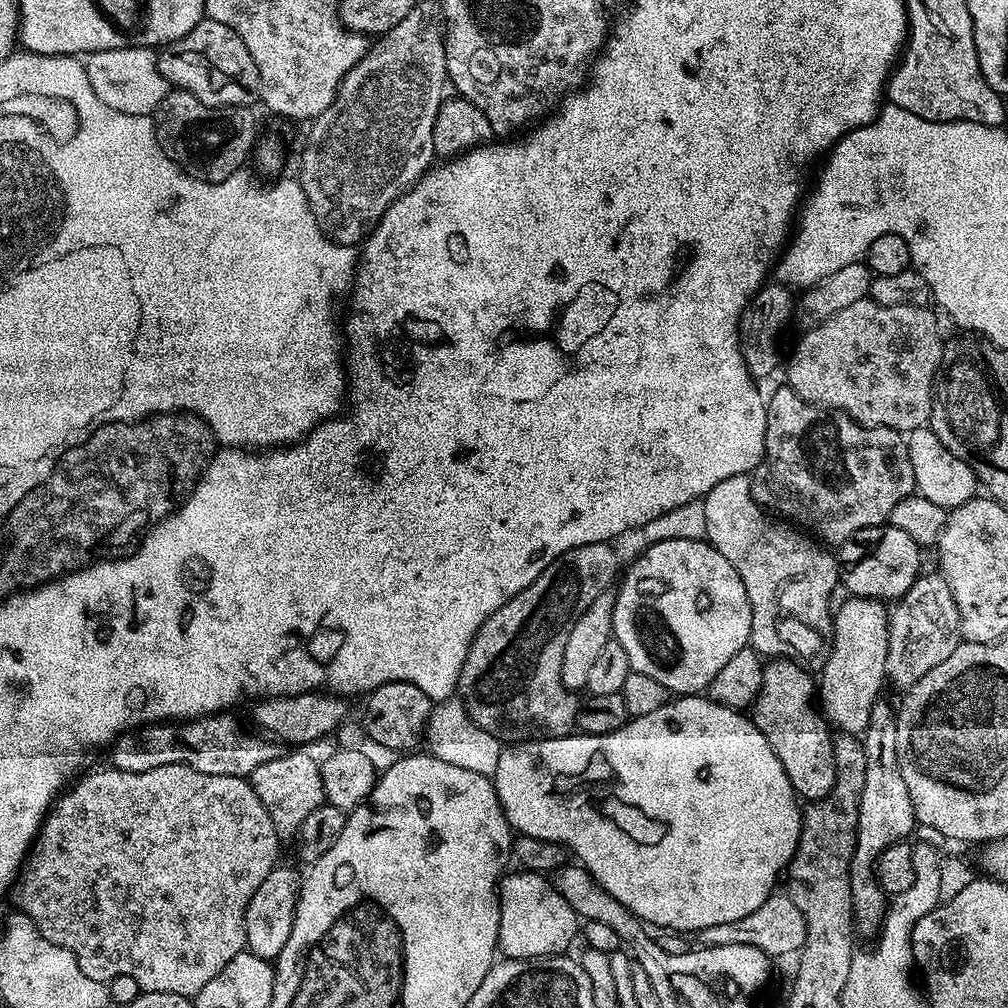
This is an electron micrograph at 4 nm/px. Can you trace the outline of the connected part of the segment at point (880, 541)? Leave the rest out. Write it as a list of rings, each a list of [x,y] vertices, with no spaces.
[[[882,523],[877,528],[858,530],[838,548],[838,580],[844,584],[852,596],[865,596],[868,600],[895,602],[914,586],[916,577],[921,575],[921,545],[898,530],[890,523]]]

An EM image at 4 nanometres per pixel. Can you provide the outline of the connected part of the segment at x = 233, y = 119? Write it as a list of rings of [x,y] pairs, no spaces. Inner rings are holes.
[[[181,90],[169,91],[166,98],[156,108],[154,123],[156,125],[156,137],[161,150],[166,153],[175,164],[183,168],[184,173],[199,180],[205,180],[213,184],[230,178],[230,174],[241,171],[245,167],[244,159],[249,159],[254,145],[257,143],[256,116],[251,107],[222,107],[204,105],[194,96]]]

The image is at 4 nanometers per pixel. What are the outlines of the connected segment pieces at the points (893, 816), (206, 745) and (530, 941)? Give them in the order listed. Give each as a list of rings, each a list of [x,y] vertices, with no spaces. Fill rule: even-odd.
[[[881,698],[876,701],[870,714],[870,722],[862,733],[866,754],[866,782],[862,786],[856,827],[856,849],[852,865],[848,867],[852,915],[855,923],[864,928],[875,929],[884,919],[886,897],[876,881],[876,863],[886,846],[907,841],[913,835],[918,821],[914,806],[910,802],[910,790],[898,770],[898,730],[896,729],[897,709]]]
[[[232,714],[199,716],[196,720],[145,724],[116,737],[111,745],[111,767],[123,772],[145,772],[158,766],[181,764],[202,774],[251,777],[262,762],[270,762],[282,755],[282,748],[275,739],[255,731],[240,728]]]
[[[509,871],[498,885],[499,951],[510,960],[540,960],[543,956],[567,953],[572,939],[578,936],[577,909],[572,909],[571,902],[548,881],[551,879],[547,875],[515,871]]]

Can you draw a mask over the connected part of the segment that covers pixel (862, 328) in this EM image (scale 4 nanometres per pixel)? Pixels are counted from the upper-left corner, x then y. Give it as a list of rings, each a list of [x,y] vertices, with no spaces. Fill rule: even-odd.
[[[865,298],[863,300],[859,300],[858,302],[854,302],[851,306],[846,306],[846,310],[838,310],[838,314],[834,314],[833,316],[829,316],[827,320],[819,321],[815,326],[817,328],[812,328],[808,333],[805,334],[804,337],[801,338],[800,341],[796,344],[796,349],[792,352],[792,357],[787,357],[786,360],[786,368],[788,364],[788,380],[786,380],[787,387],[793,388],[804,401],[808,404],[817,405],[825,410],[839,410],[843,415],[849,416],[854,422],[858,422],[863,426],[863,428],[889,428],[890,430],[894,430],[895,432],[903,432],[905,434],[910,433],[915,430],[915,428],[925,426],[931,421],[932,418],[932,394],[934,391],[934,385],[936,382],[937,375],[940,371],[940,360],[944,357],[944,345],[945,341],[943,339],[940,340],[940,324],[936,321],[936,316],[932,313],[933,309],[931,307],[927,308],[919,308],[918,306],[878,306],[878,302],[874,302],[871,298]]]

